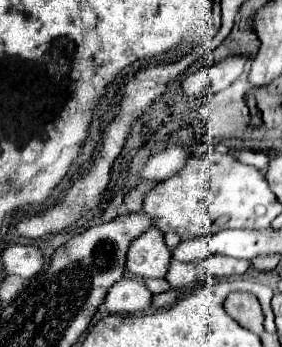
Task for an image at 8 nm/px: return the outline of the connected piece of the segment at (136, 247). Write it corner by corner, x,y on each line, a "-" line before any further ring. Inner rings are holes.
149,227
131,241
127,251
127,269
139,277
165,277
171,261
171,251
163,241
163,233

